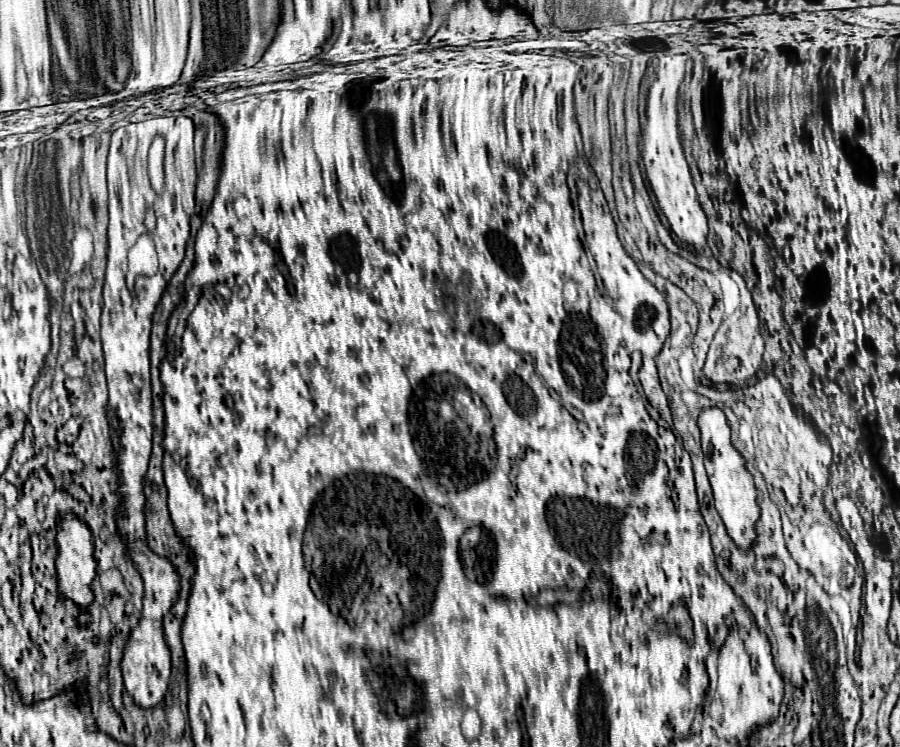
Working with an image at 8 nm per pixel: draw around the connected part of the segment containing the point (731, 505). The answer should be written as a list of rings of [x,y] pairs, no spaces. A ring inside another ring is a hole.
[[[708,407],[704,411],[700,411],[698,415],[698,427],[702,433],[702,451],[704,451],[704,465],[706,465],[706,473],[714,491],[714,505],[730,533],[730,537],[734,539],[734,543],[742,549],[752,547],[756,533],[754,533],[754,523],[760,517],[760,507],[756,501],[756,487],[754,487],[754,479],[748,473],[748,469],[744,467],[744,457],[732,447],[730,443],[730,427],[726,423],[724,413],[718,407]]]

